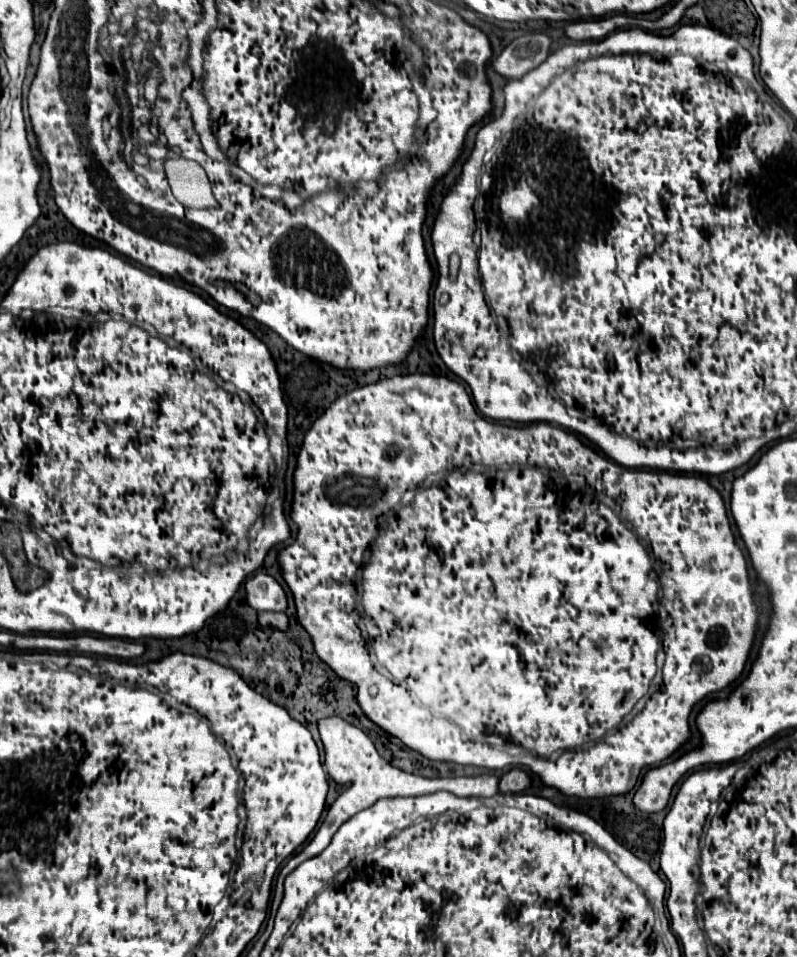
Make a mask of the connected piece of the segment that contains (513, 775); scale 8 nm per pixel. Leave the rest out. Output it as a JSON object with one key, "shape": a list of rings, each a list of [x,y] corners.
{"shape":[[[511,769],[505,775],[501,775],[499,793],[521,793],[521,791],[529,789],[529,785],[531,785],[531,779],[525,771]]]}

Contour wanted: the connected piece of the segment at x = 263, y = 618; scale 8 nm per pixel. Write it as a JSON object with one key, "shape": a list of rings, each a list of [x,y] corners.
{"shape":[[[261,611],[259,615],[257,615],[257,619],[259,619],[259,623],[263,625],[263,627],[271,627],[271,629],[287,629],[287,625],[289,625],[289,621],[287,621],[287,615],[285,613],[273,613],[273,611]]]}

